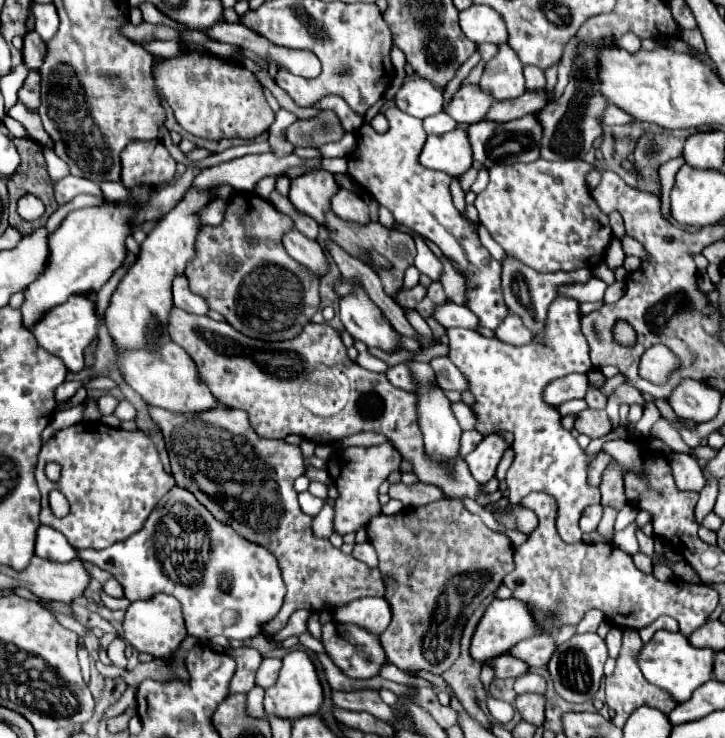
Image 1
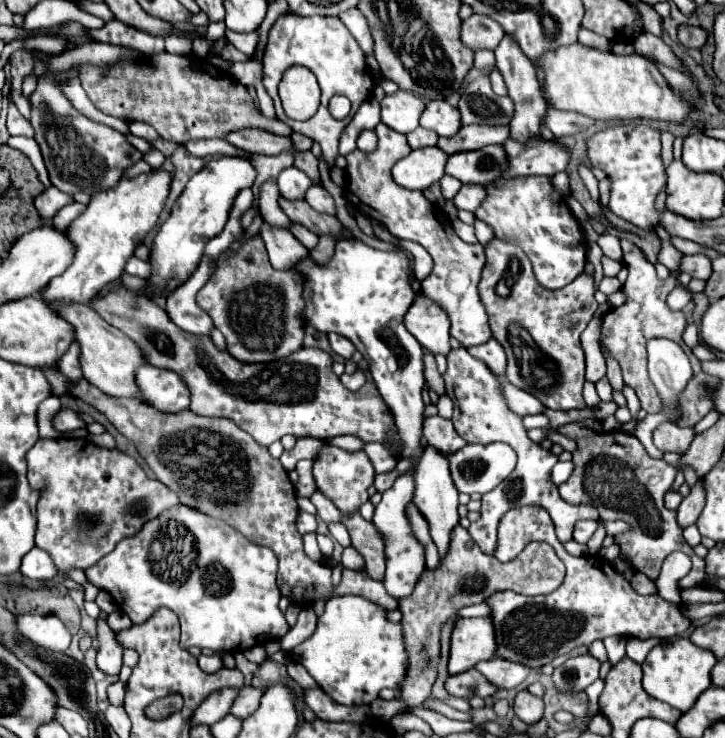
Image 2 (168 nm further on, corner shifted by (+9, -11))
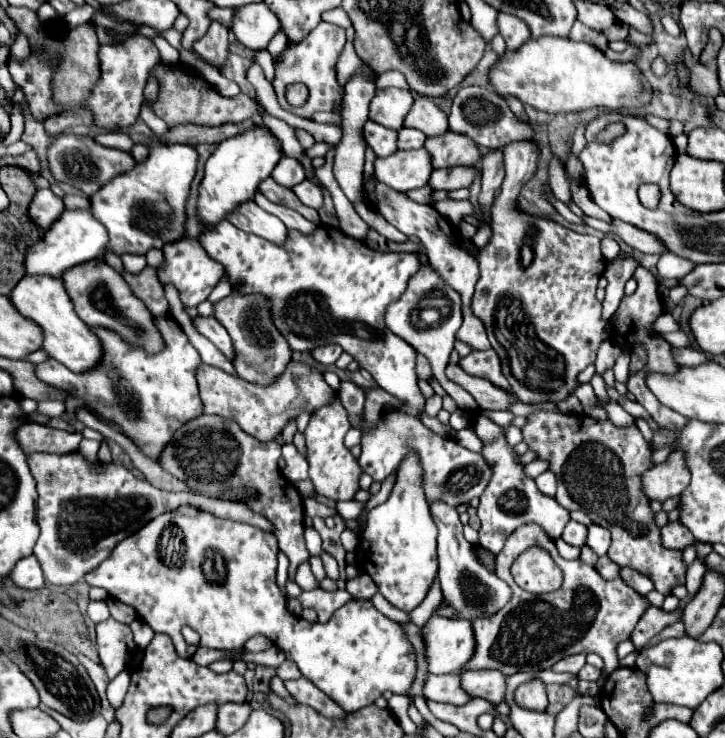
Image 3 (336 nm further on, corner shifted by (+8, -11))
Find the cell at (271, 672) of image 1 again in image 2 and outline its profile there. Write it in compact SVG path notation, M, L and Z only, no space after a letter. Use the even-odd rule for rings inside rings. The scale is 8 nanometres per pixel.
M243 687L237 695L237 699L231 705L231 715L237 719L247 719L257 707L259 707L259 699L261 699L261 691L255 687Z

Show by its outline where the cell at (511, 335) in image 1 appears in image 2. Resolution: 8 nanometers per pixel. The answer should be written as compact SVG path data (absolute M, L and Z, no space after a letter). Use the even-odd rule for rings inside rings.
M489 339L487 343L479 345L479 347L471 347L469 353L487 363L487 367L491 369L491 373L495 375L503 375L505 373L505 365L507 365L507 359L505 359L505 353L503 353L503 347L499 343L495 343L495 339Z

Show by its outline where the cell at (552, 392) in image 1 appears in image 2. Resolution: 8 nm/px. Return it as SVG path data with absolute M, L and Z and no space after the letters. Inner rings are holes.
M503 381L503 399L507 399L507 407L511 407L511 411L515 411L517 415L535 415L535 413L543 413L543 405L539 403L539 399L535 399L533 395L521 391L519 387Z

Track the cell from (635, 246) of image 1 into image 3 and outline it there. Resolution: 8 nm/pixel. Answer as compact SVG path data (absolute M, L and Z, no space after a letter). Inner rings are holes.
M604 237L604 239L602 239L602 255L610 261L610 259L614 259L618 253L620 253L618 241L616 241L614 237Z

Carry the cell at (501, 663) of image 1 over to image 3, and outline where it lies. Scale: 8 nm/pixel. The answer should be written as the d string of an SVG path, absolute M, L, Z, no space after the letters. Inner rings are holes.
M430 675L424 687L424 697L452 705L464 705L472 699L472 695L460 687L460 675Z

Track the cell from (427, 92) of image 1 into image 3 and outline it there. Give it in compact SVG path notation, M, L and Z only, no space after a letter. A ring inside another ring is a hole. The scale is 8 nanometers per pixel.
M378 89L370 103L370 119L388 127L402 129L408 111L412 109L412 93L406 89Z

